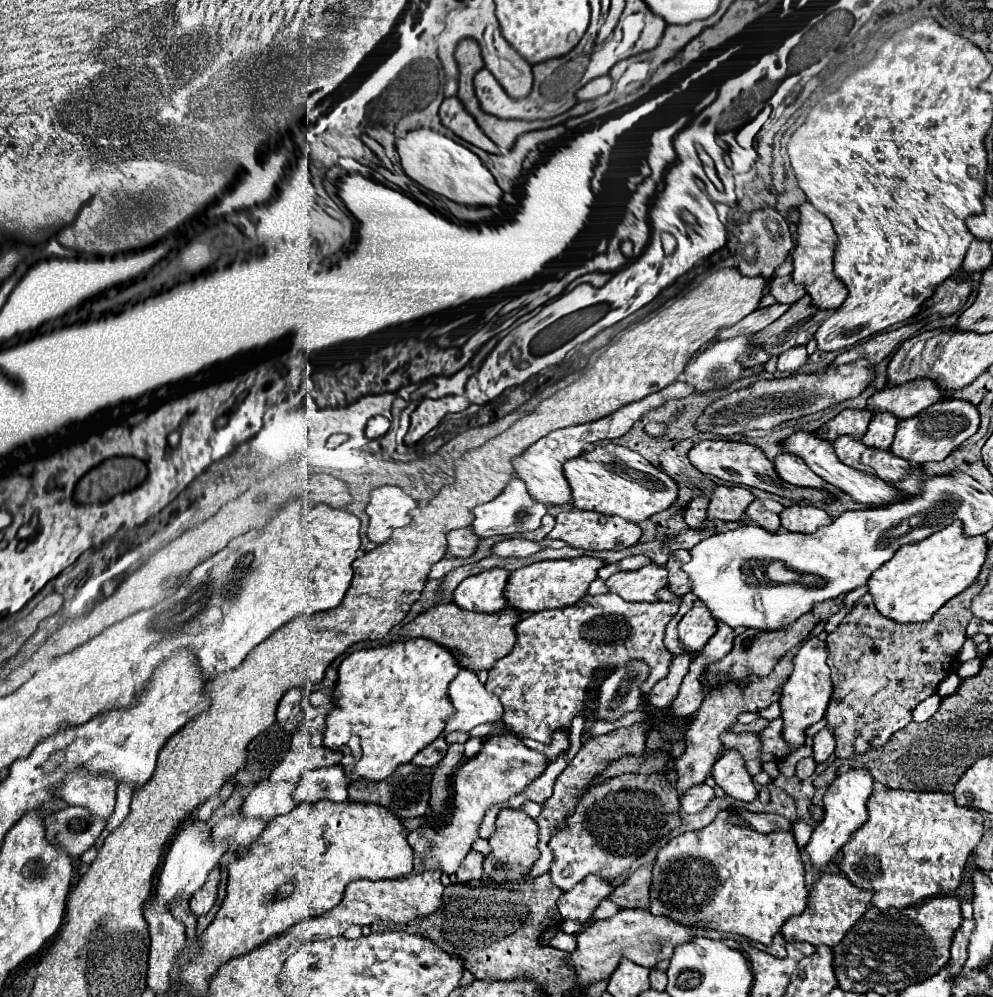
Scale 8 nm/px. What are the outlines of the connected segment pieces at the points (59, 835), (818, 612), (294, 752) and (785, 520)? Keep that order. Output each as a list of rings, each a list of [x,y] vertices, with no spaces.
[[[68,806],[44,818],[48,842],[56,838],[56,842],[70,856],[82,856],[88,848],[92,848],[104,826],[104,820],[96,820],[86,808],[80,806]]]
[[[838,596],[836,600],[826,600],[826,602],[816,604],[808,614],[802,614],[800,620],[796,620],[790,626],[782,626],[778,630],[762,630],[762,632],[758,628],[748,628],[746,632],[742,632],[742,634],[736,636],[734,648],[722,660],[718,660],[714,664],[714,668],[710,668],[710,674],[726,672],[726,674],[730,674],[730,680],[742,680],[742,678],[748,678],[750,674],[766,676],[768,672],[772,672],[772,668],[776,666],[776,660],[780,660],[780,656],[784,656],[788,650],[800,646],[818,622],[828,620],[842,606],[844,606],[844,596]]]
[[[332,688],[314,690],[310,696],[304,698],[302,708],[304,708],[304,718],[302,718],[298,730],[292,734],[288,754],[284,756],[284,760],[280,762],[280,766],[272,771],[270,778],[266,779],[268,782],[272,782],[272,784],[278,784],[278,782],[296,784],[304,772],[314,770],[314,768],[322,768],[322,766],[334,766],[334,764],[338,764],[340,758],[342,758],[340,752],[332,752],[332,750],[324,748],[324,744],[322,744],[322,734],[324,734],[326,716],[328,716],[328,712],[332,710]]]
[[[794,504],[784,508],[780,512],[780,520],[788,532],[802,532],[802,534],[812,534],[818,528],[832,524],[832,518],[822,508],[806,506],[806,504],[802,506]]]

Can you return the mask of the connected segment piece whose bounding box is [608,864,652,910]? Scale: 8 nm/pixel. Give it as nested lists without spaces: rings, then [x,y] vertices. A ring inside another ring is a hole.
[[[652,864],[640,866],[630,878],[620,884],[608,898],[620,908],[648,910],[648,884],[652,882]]]

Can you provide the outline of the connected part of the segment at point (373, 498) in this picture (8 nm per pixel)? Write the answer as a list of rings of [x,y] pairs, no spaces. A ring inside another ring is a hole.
[[[382,486],[372,490],[366,506],[366,514],[370,518],[368,540],[374,544],[384,544],[396,528],[410,524],[412,508],[416,508],[416,500],[404,494],[398,486]]]

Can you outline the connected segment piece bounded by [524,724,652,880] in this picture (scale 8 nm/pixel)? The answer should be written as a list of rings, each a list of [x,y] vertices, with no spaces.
[[[634,724],[634,726],[628,726],[628,728],[618,728],[610,734],[604,734],[604,736],[596,736],[592,738],[588,744],[584,744],[580,748],[580,752],[574,756],[574,760],[570,762],[570,766],[556,778],[556,786],[554,786],[554,794],[542,804],[542,812],[540,816],[536,818],[538,826],[540,826],[540,842],[538,842],[538,848],[540,848],[540,858],[536,860],[536,864],[532,864],[530,872],[524,874],[524,880],[534,880],[542,874],[546,874],[552,866],[552,850],[548,848],[548,842],[550,838],[564,828],[566,824],[566,818],[572,816],[572,812],[576,810],[576,804],[580,800],[580,796],[584,794],[584,790],[588,788],[588,782],[598,774],[602,772],[610,762],[622,758],[622,756],[640,756],[644,752],[644,744],[646,744],[646,736],[644,736],[644,730],[650,730],[650,726],[642,726],[642,724]]]

